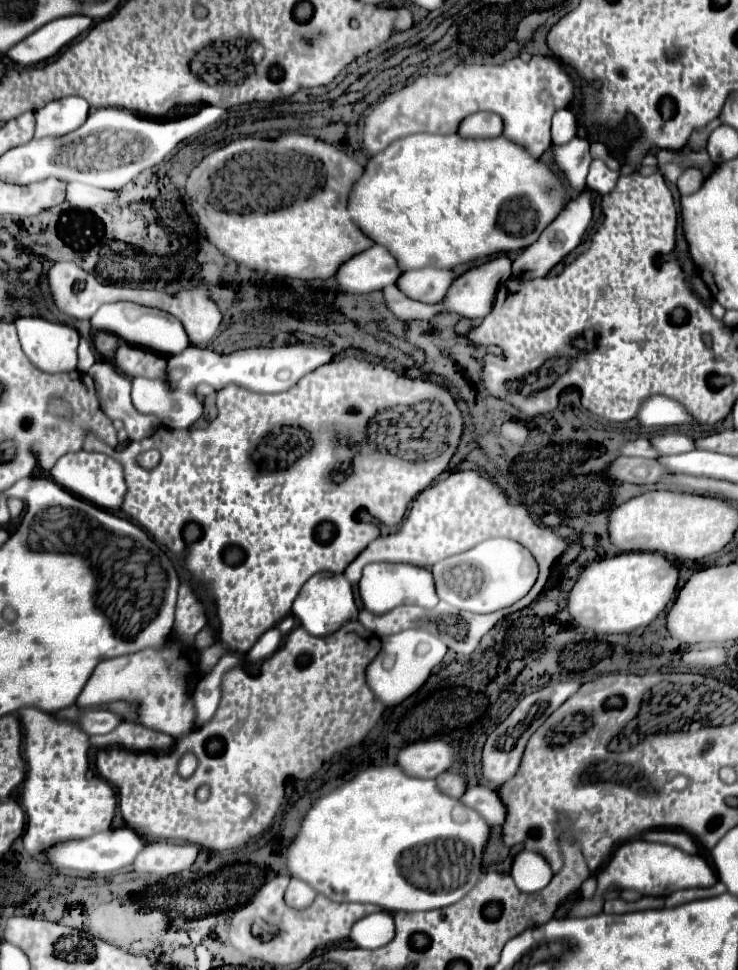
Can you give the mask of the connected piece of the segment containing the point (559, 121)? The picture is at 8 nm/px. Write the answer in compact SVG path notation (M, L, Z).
M560 109L552 117L552 143L564 143L576 137L576 117L568 109Z

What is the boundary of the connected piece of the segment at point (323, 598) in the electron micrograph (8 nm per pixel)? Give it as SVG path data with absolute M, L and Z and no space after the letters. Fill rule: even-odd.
M318 573L314 577L310 577L304 587L300 589L294 605L292 605L292 613L296 615L296 619L302 623L302 627L316 635L332 635L336 633L344 623L352 621L358 617L358 609L352 597L352 587L346 581L344 575L334 575L334 573Z

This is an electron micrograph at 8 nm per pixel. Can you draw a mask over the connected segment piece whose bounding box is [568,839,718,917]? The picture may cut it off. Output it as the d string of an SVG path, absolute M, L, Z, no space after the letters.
M632 839L632 841L626 841L624 845L620 845L612 853L610 861L598 871L596 881L598 881L598 887L596 887L594 897L580 899L578 903L574 903L572 909L568 911L570 917L586 917L586 915L602 913L604 895L610 887L616 887L618 891L638 891L640 895L650 895L650 897L668 897L680 889L712 887L718 881L718 877L702 855L690 855L690 853L684 853L682 849L678 849L674 845L666 845L666 843Z

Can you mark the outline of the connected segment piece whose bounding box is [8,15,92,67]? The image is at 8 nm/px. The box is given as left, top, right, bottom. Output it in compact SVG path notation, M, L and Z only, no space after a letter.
M86 15L60 17L56 21L46 23L42 29L34 31L30 37L26 37L18 45L14 45L8 51L8 57L22 67L34 65L36 61L44 61L44 59L56 55L64 45L68 45L72 39L76 39L90 25L92 25L92 19Z

